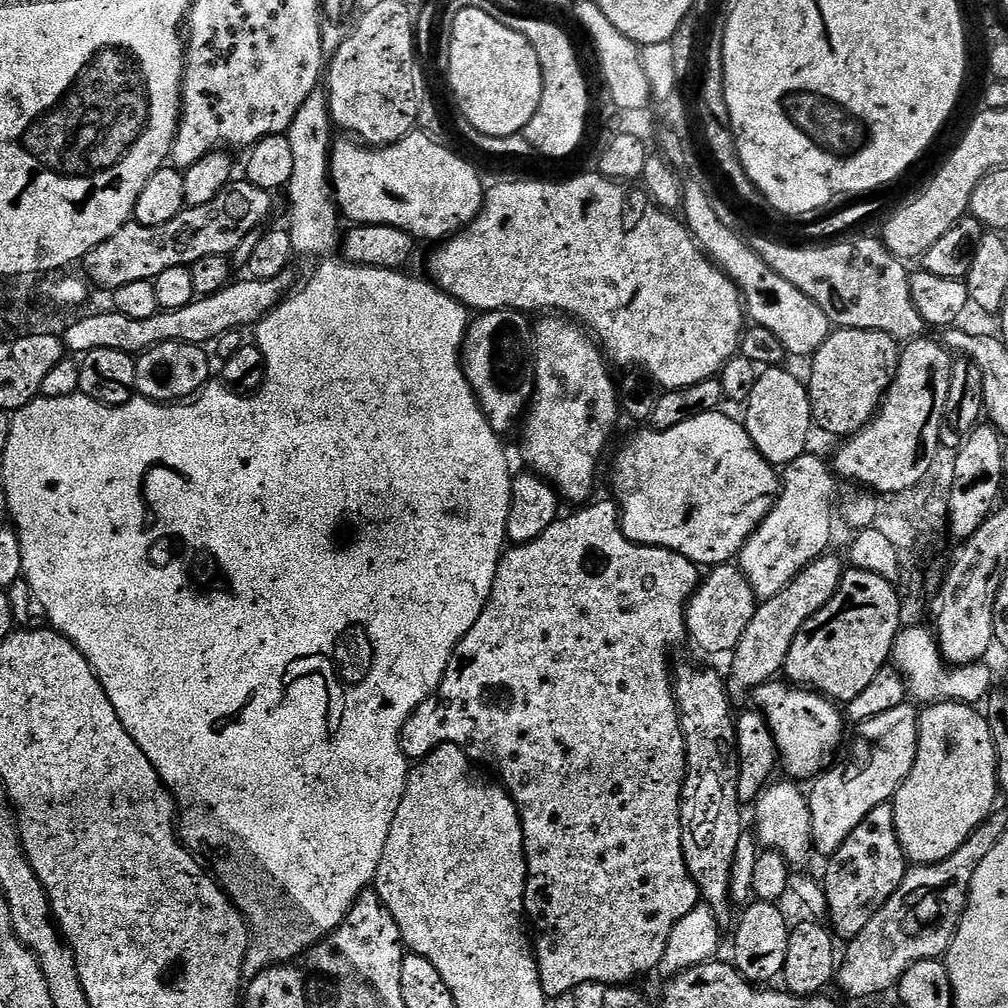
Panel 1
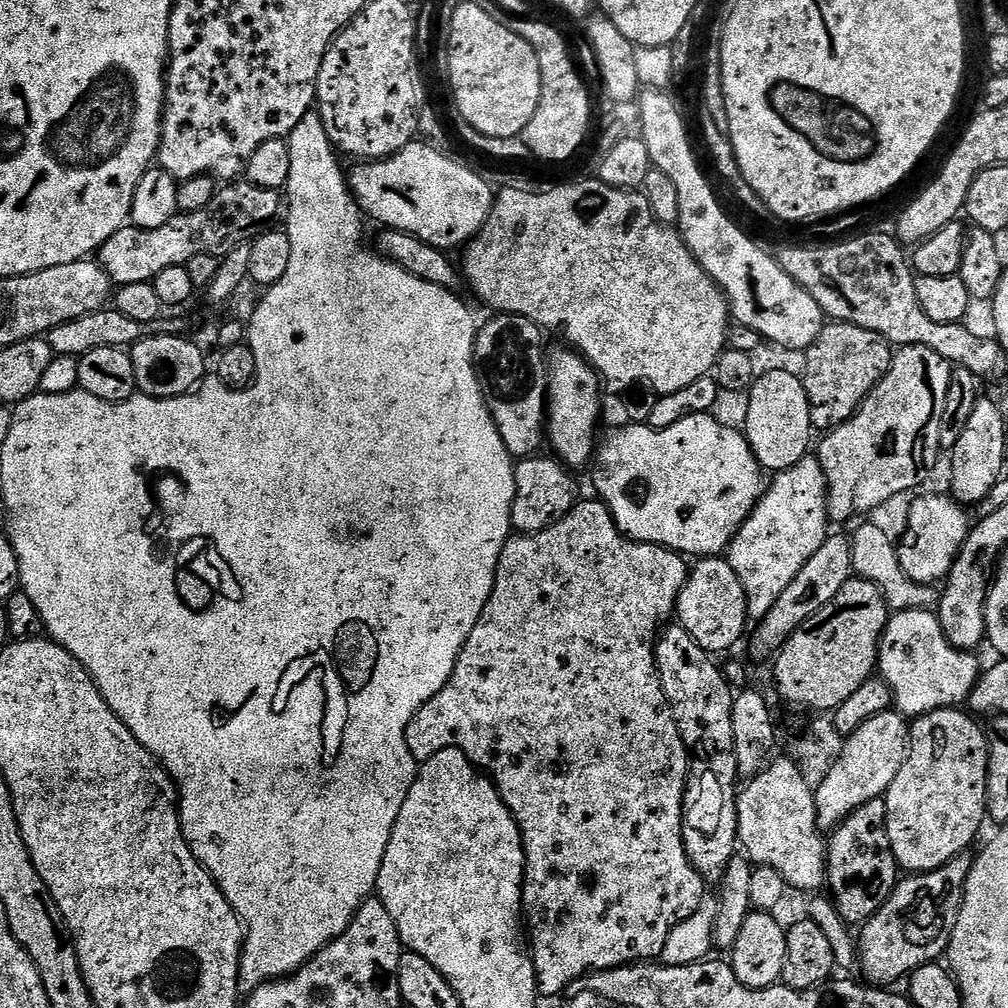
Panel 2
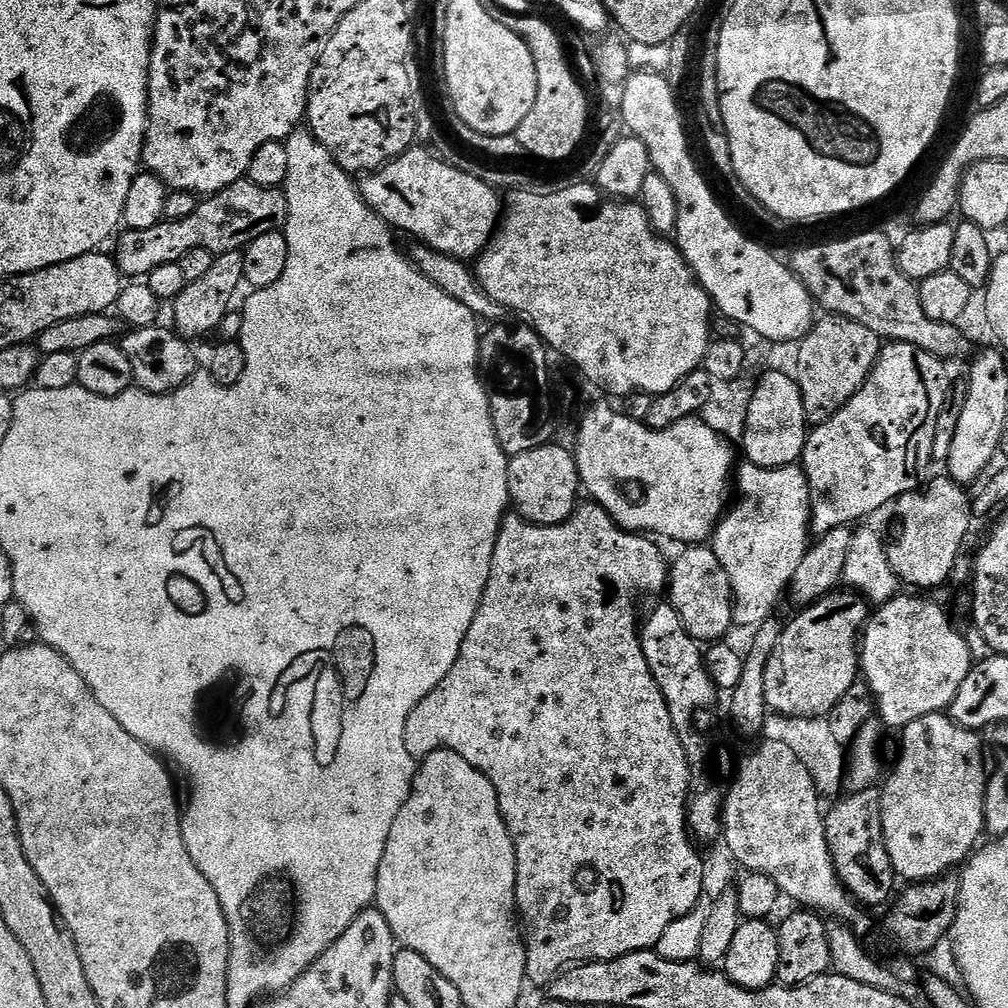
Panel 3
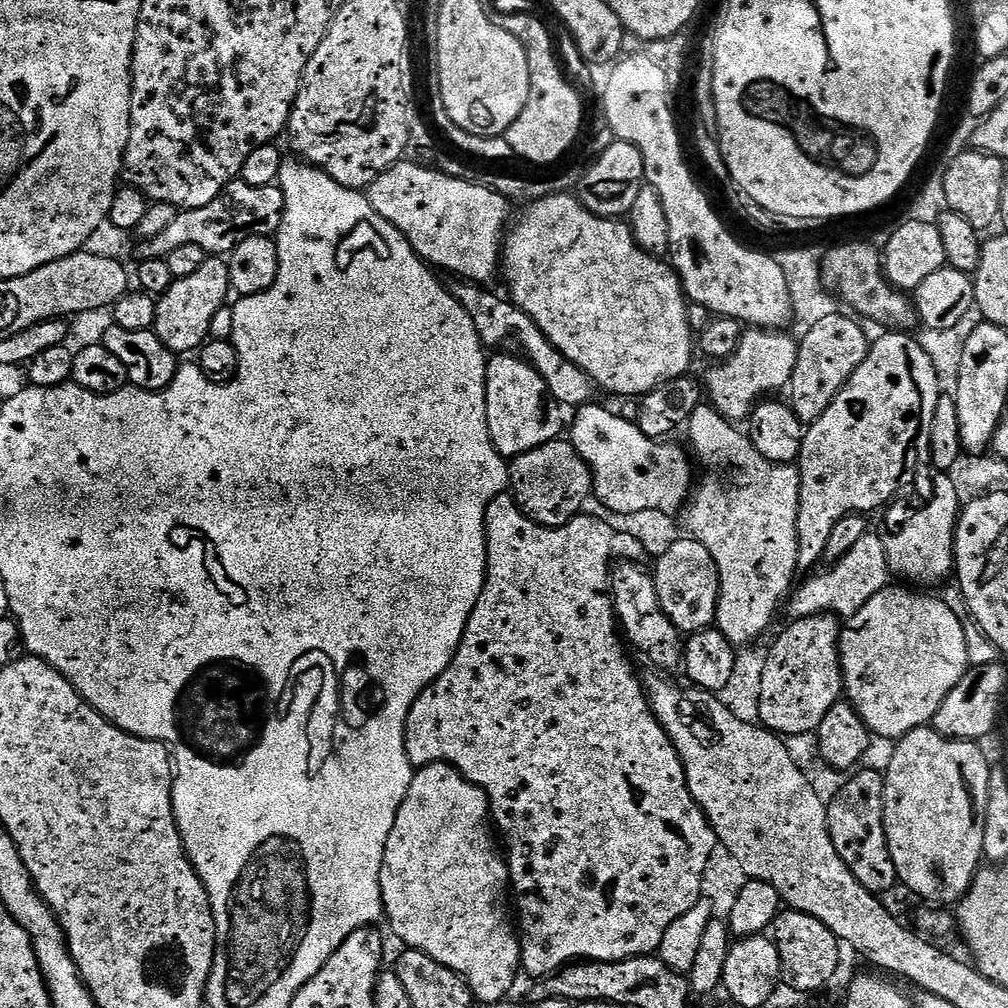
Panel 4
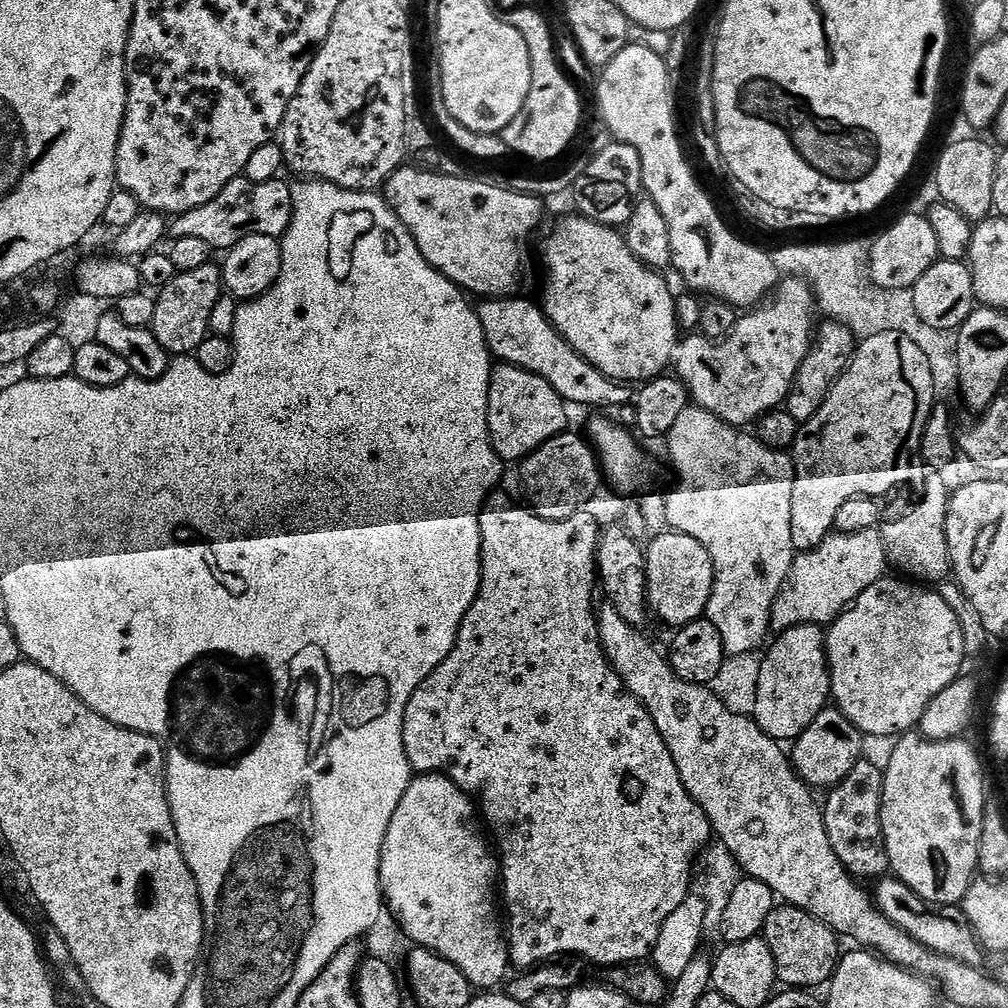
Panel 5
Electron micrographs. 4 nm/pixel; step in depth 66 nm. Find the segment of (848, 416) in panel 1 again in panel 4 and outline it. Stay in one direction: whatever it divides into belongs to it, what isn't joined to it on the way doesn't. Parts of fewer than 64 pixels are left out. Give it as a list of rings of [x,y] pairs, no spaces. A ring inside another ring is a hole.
[[[847,311],[828,315],[806,328],[804,337],[799,337],[796,350],[796,365],[790,385],[790,403],[797,418],[809,426],[834,402],[836,395],[846,386],[848,379],[862,366],[870,347],[870,336],[859,319],[847,316]]]

